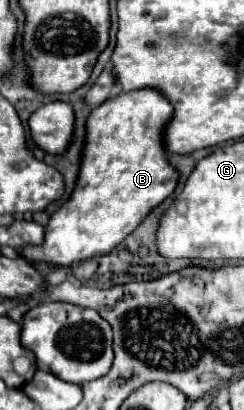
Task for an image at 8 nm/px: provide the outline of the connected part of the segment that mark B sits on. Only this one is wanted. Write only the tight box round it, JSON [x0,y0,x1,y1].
[20,89,180,267]

